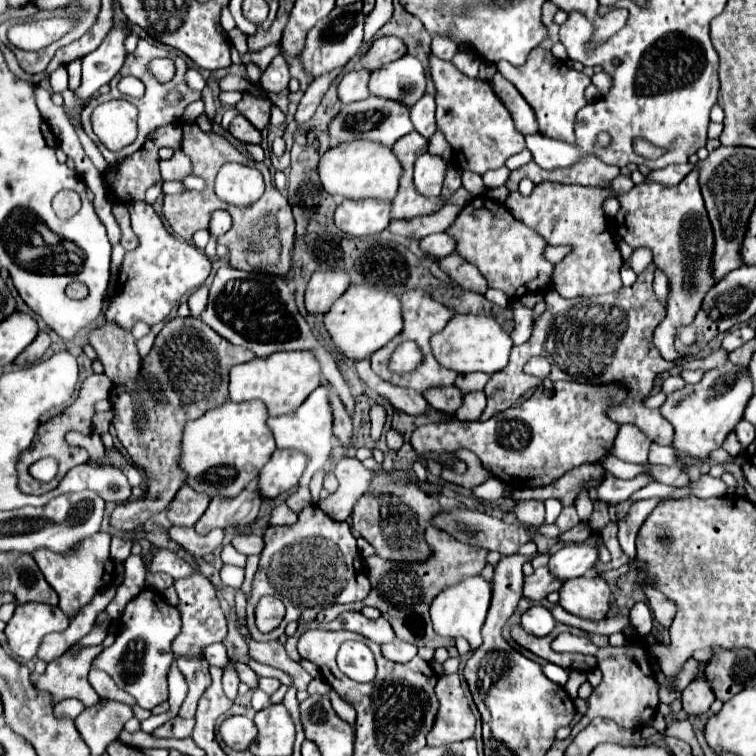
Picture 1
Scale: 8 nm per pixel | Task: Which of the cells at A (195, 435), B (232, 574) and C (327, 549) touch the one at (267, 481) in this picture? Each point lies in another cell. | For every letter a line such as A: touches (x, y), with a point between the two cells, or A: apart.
A: touches (264, 464)
B: apart
C: apart

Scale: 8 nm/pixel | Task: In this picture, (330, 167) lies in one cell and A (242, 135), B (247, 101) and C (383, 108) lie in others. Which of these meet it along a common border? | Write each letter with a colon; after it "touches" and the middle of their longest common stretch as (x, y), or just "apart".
A: apart
B: apart
C: touches (363, 138)

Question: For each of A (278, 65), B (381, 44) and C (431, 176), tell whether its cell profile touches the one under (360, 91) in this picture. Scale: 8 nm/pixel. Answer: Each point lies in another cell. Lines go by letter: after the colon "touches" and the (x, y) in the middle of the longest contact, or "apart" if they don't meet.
A: apart
B: touches (364, 68)
C: apart

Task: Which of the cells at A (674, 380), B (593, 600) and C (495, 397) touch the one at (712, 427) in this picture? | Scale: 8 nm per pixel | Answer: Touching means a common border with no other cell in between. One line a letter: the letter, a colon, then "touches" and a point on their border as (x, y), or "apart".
A: touches (676, 390)
B: apart
C: touches (668, 423)

